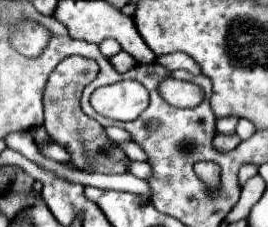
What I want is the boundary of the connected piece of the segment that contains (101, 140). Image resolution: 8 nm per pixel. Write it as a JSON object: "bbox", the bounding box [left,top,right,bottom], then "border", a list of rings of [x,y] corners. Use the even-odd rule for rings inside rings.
{"bbox":[44,55,128,173],"border":[[[80,55],[66,57],[58,63],[58,67],[50,73],[50,79],[44,89],[44,127],[52,137],[52,141],[56,141],[58,145],[70,151],[72,155],[70,161],[78,169],[88,169],[96,173],[122,173],[126,171],[128,157],[104,135],[104,127],[94,119],[90,119],[88,115],[84,115],[84,111],[80,109],[82,91],[90,81],[96,79],[98,71],[100,67],[96,61]],[[86,155],[88,155],[88,163],[86,163]]]}

